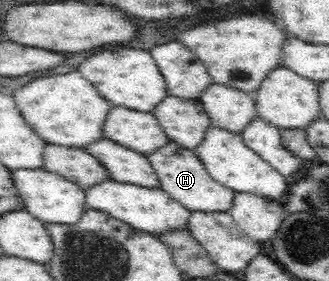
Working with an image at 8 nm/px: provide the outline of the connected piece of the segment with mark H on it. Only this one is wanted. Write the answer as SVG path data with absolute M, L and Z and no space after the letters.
M169 141L165 146L145 152L143 155L147 157L147 161L155 171L159 180L159 188L163 189L173 201L181 204L183 208L191 212L225 212L231 208L231 202L233 202L236 192L215 183L194 150L183 148Z

